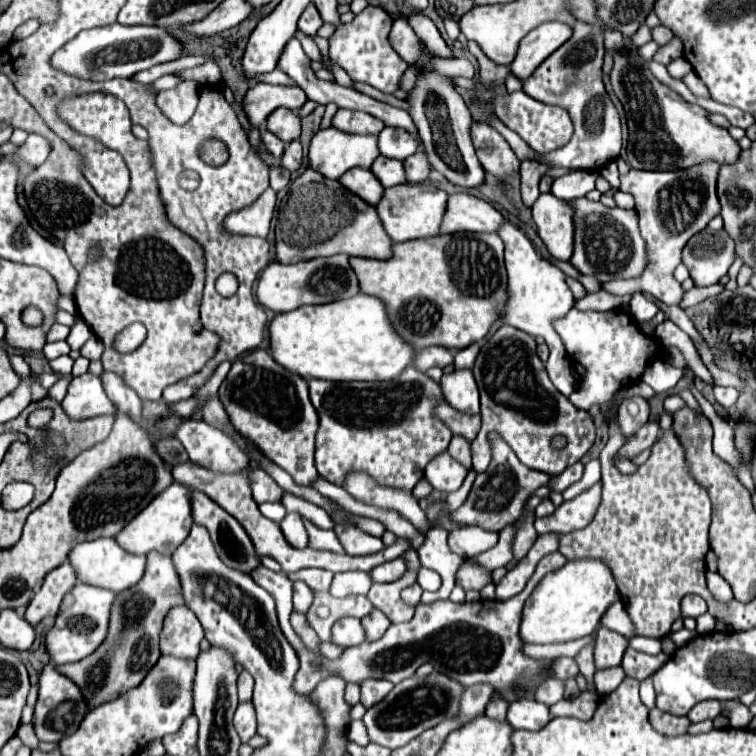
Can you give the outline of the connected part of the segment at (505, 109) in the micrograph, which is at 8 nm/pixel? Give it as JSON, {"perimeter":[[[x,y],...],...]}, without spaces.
{"perimeter":[[[518,90],[518,92],[512,92],[512,94],[506,92],[502,96],[494,96],[492,98],[492,106],[494,106],[494,112],[500,116],[500,120],[510,130],[514,130],[536,152],[556,150],[556,148],[564,146],[572,136],[572,120],[570,120],[566,110],[562,110],[558,106],[542,104],[542,102],[530,98],[524,90]]]}

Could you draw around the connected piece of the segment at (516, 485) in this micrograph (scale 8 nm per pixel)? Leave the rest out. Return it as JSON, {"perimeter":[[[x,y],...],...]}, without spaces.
{"perimeter":[[[490,434],[490,448],[492,448],[492,462],[490,462],[488,470],[478,474],[478,478],[474,480],[474,486],[468,494],[468,500],[456,512],[450,514],[450,520],[458,526],[480,526],[488,532],[500,532],[502,528],[506,528],[518,520],[528,496],[536,488],[544,486],[550,480],[550,476],[542,474],[538,470],[526,468],[512,454],[510,446],[498,434]]]}

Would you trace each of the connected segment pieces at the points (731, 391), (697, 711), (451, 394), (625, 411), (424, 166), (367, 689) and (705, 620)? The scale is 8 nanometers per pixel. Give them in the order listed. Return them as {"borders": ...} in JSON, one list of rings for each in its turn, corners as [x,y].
{"borders":[[[[714,386],[714,396],[716,396],[716,402],[722,404],[724,408],[730,408],[734,406],[736,398],[738,398],[738,390],[736,388],[722,388],[722,386]]],[[[704,700],[704,702],[696,704],[696,706],[688,712],[688,718],[690,718],[692,722],[714,720],[720,712],[722,712],[722,704],[720,704],[718,700]]],[[[454,370],[452,374],[444,374],[440,386],[442,386],[446,402],[452,408],[468,416],[480,414],[478,388],[470,370]]],[[[628,398],[620,404],[620,410],[618,410],[618,428],[620,428],[620,434],[628,440],[632,438],[646,422],[648,422],[648,416],[650,416],[650,406],[644,398]]],[[[418,150],[418,154],[412,154],[410,158],[406,158],[404,166],[406,166],[408,182],[426,182],[430,176],[430,162],[422,150]]],[[[366,680],[360,686],[360,702],[366,708],[370,708],[376,702],[380,702],[390,690],[392,690],[392,684],[386,680]]],[[[708,612],[700,615],[696,619],[696,631],[700,635],[708,634],[715,631],[715,619]]]]}

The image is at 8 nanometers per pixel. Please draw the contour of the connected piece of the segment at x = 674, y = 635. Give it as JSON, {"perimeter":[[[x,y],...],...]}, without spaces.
{"perimeter":[[[682,628],[682,630],[678,630],[678,632],[670,632],[666,638],[670,638],[674,644],[680,644],[680,646],[684,646],[684,644],[688,644],[692,638],[696,638],[696,636],[698,636],[696,632],[690,632],[690,630]]]}

